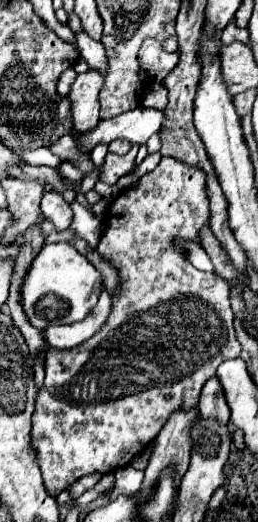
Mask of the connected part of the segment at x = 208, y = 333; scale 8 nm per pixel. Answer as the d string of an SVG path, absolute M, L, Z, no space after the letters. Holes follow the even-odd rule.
M162 157L162 161L158 163L158 167L150 173L146 173L140 179L140 185L134 191L126 191L124 195L120 195L108 209L108 219L106 221L106 231L100 237L98 243L98 253L102 259L108 259L120 273L120 281L118 281L118 289L112 295L112 315L106 325L102 325L102 329L98 333L94 333L94 337L90 337L90 341L84 341L82 345L76 345L74 349L48 349L46 353L46 363L44 363L44 383L38 389L38 397L36 397L36 409L34 409L34 417L32 417L32 431L30 431L30 445L36 453L36 461L38 467L42 471L42 479L46 489L50 491L52 497L56 497L60 491L68 489L74 481L78 481L84 475L90 473L110 473L114 469L126 467L140 451L146 449L146 445L160 433L162 425L168 421L168 417L174 411L190 411L198 407L198 397L200 397L200 389L204 387L204 383L216 375L216 369L220 363L224 363L226 359L232 357L240 357L240 343L236 341L234 335L234 313L230 309L230 287L224 279L220 279L214 273L202 273L198 269L194 269L186 257L174 249L172 245L172 235L180 235L184 239L196 239L198 241L198 231L200 227L208 221L208 197L206 197L206 175L196 169L196 167L188 167L180 161L174 161L172 157ZM116 303L124 303L122 307L126 309L116 309Z

